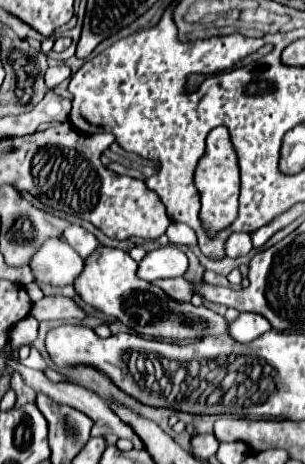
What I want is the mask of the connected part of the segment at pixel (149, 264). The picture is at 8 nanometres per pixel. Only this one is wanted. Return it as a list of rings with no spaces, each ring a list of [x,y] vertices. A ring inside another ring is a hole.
[[[157,247],[149,251],[137,267],[137,277],[145,281],[155,281],[155,279],[169,279],[169,277],[181,277],[187,269],[187,257],[185,253],[175,247]]]

